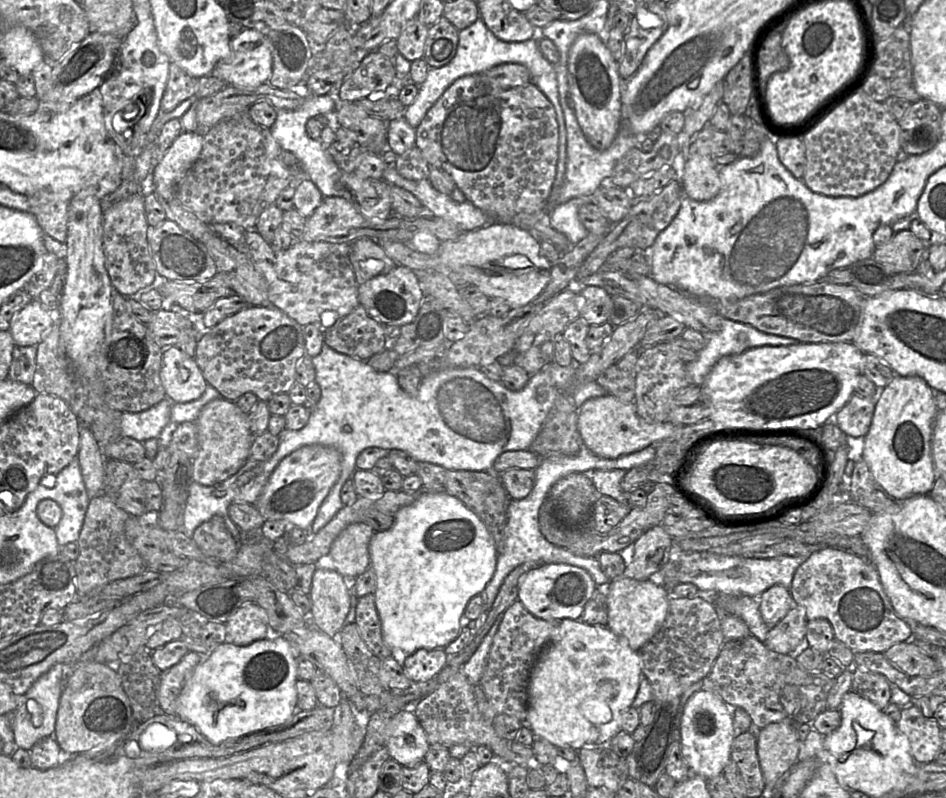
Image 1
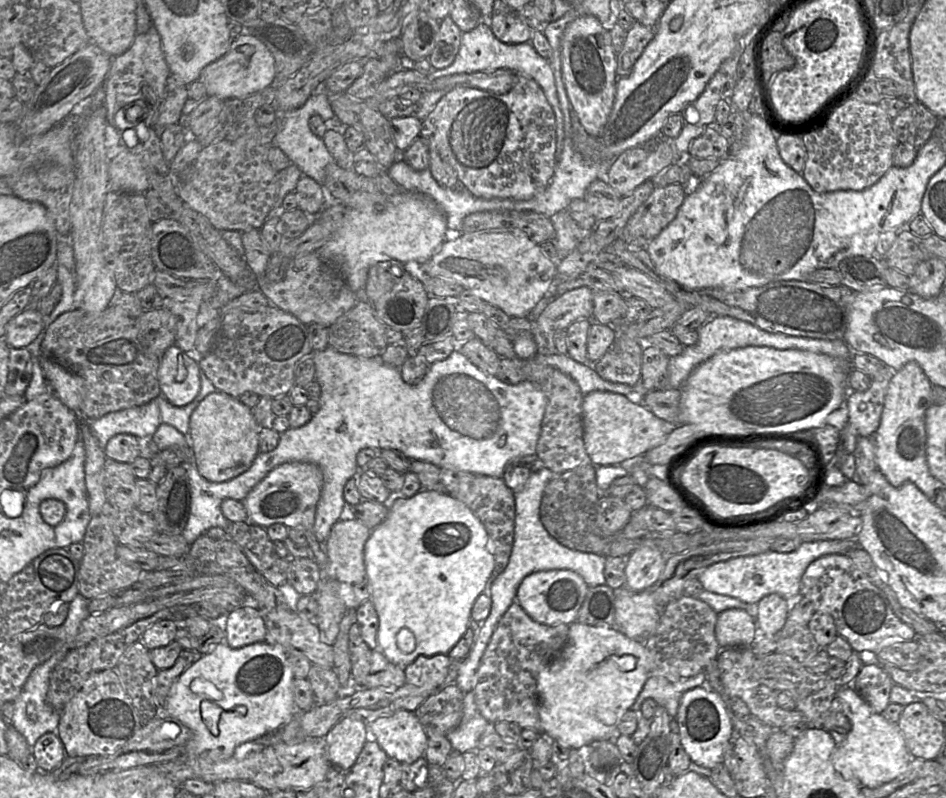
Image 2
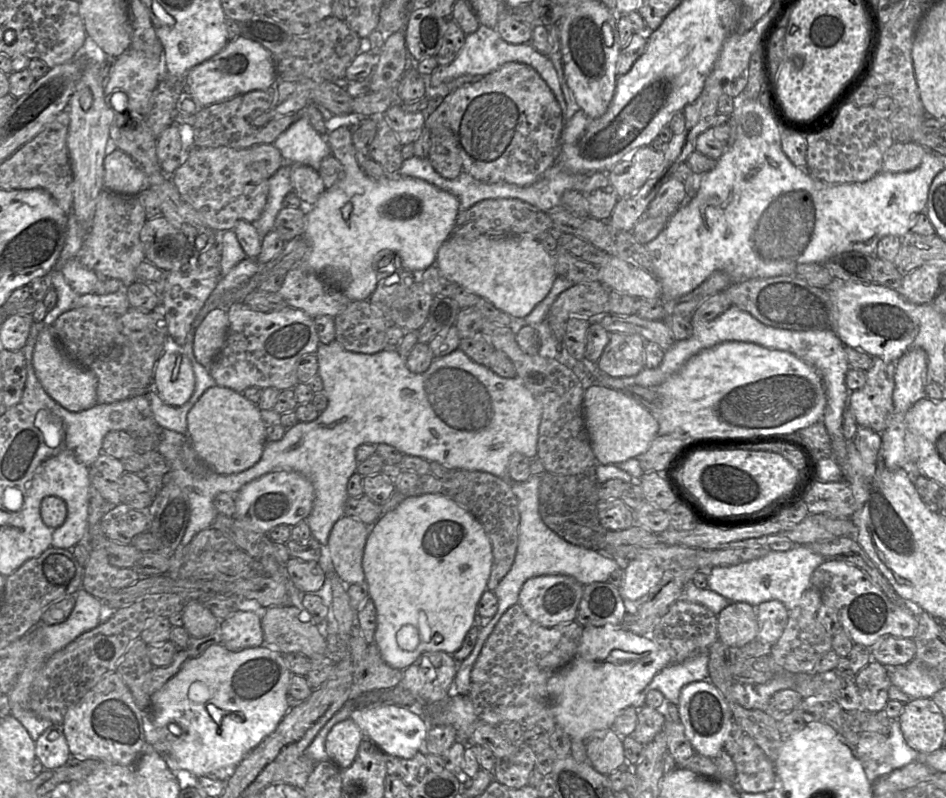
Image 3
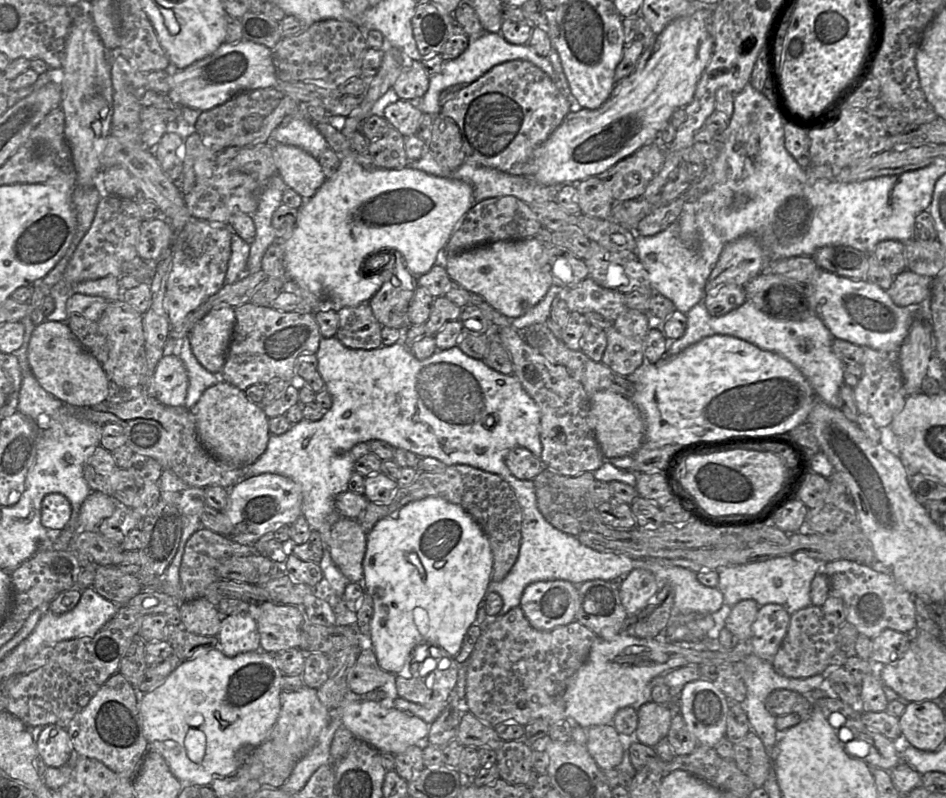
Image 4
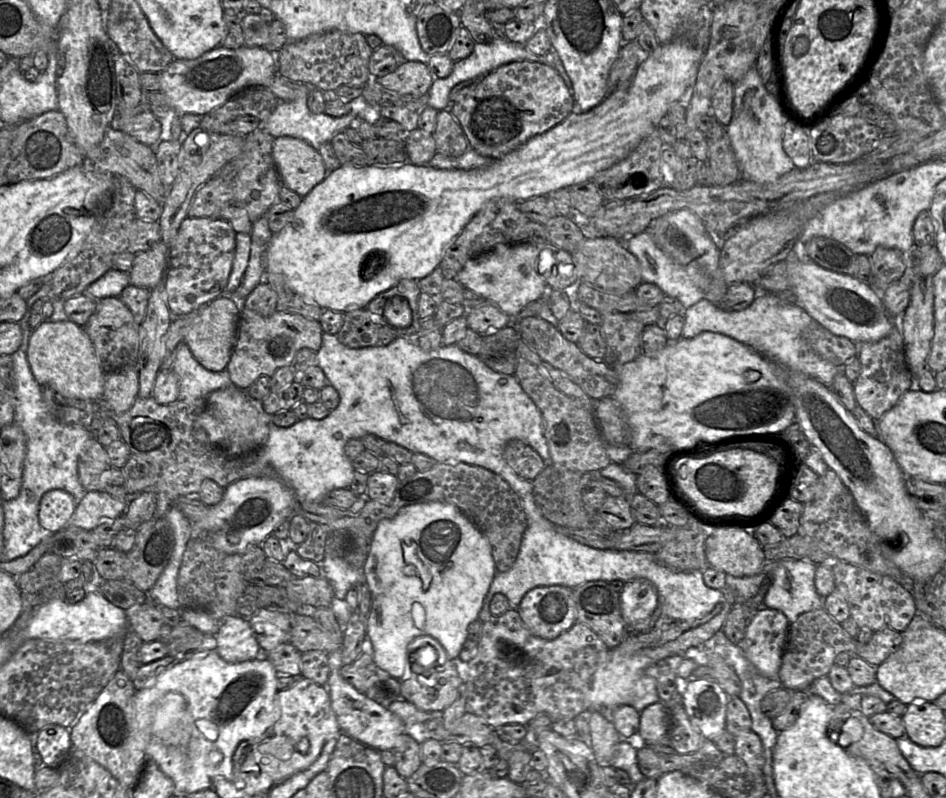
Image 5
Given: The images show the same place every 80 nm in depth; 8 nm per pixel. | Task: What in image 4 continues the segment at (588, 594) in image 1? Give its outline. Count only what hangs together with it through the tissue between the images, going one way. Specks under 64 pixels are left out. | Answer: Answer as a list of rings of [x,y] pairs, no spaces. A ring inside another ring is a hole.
[[[565,580],[540,581],[523,591],[520,608],[531,626],[552,630],[575,621],[578,587]]]

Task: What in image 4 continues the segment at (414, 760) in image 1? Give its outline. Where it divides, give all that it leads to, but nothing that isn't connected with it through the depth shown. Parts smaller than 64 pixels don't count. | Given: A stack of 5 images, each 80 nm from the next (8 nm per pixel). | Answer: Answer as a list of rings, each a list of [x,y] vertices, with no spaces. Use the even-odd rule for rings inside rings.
[[[348,691],[339,707],[335,711],[330,712],[335,712],[340,716],[342,726],[348,729],[356,737],[356,739],[363,740],[378,751],[389,752],[393,755],[404,752],[409,746],[412,745],[421,746],[422,748],[431,726],[422,719],[397,710],[394,707],[384,708],[379,702],[361,700],[359,695],[353,693],[352,691]]]

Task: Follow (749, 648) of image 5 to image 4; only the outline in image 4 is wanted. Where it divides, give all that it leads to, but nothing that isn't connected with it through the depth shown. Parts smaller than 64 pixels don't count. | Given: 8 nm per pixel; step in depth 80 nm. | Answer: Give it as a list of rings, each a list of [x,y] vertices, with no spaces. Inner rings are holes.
[[[779,604],[760,606],[751,626],[752,654],[772,662],[789,627],[790,615]]]

